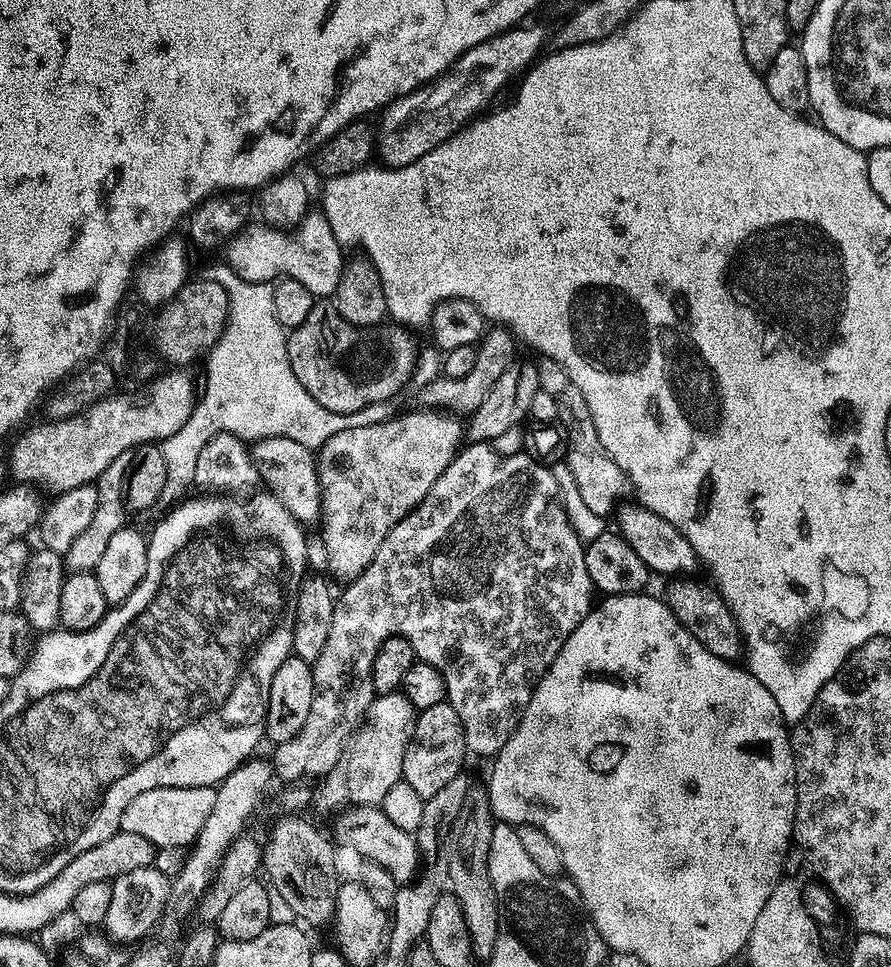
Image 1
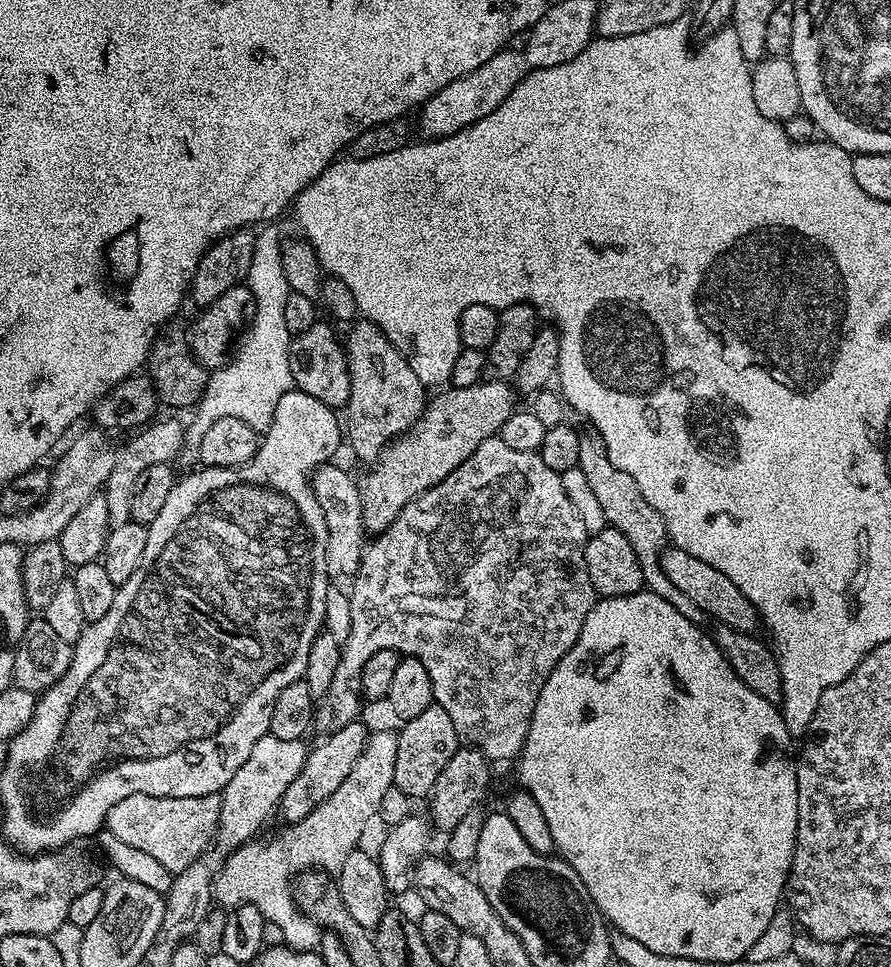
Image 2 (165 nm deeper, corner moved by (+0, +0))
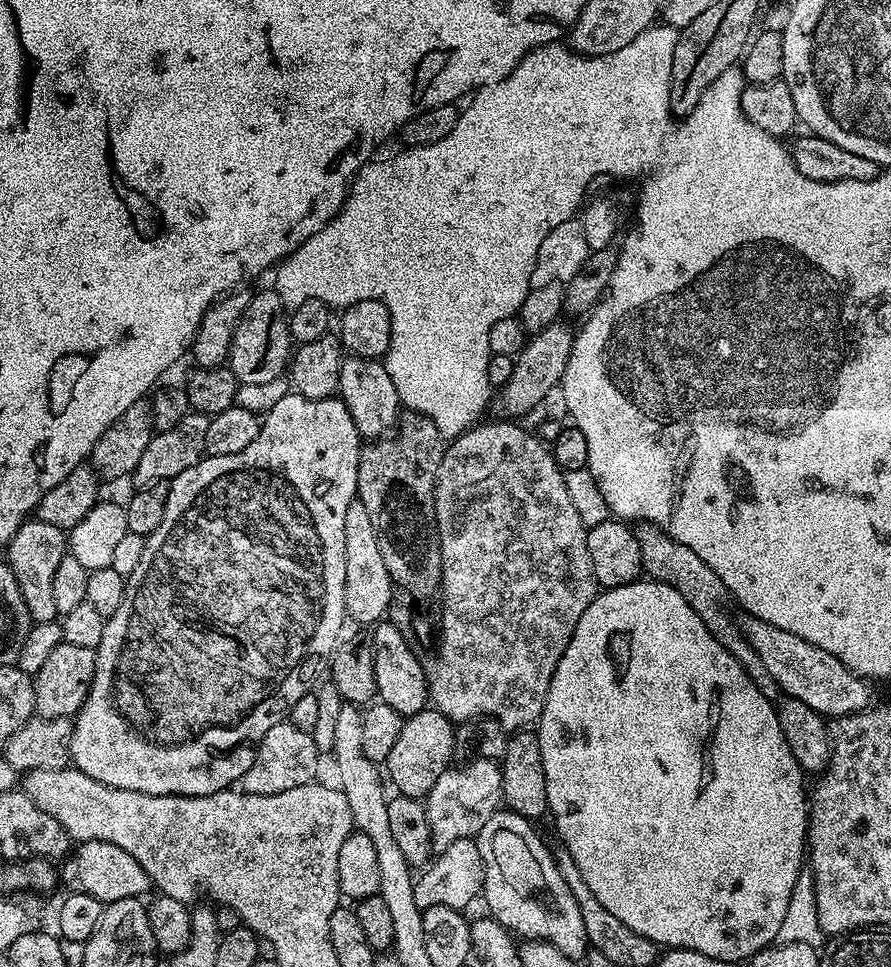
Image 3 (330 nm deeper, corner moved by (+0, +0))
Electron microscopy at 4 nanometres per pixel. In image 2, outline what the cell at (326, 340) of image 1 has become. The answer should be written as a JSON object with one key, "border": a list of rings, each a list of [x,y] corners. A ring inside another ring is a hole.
{"border":[[[317,322],[310,330],[293,335],[292,349],[288,352],[293,385],[303,395],[317,400],[323,407],[340,410],[350,398],[352,378],[348,374],[348,357],[345,345],[336,337],[330,325]]]}

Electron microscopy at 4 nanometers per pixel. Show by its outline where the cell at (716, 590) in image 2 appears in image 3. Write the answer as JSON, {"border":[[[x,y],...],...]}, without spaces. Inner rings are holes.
{"border":[[[745,615],[743,619],[739,621],[740,631],[750,646],[754,646],[758,658],[762,658],[762,666],[766,666],[770,678],[778,682],[785,697],[806,702],[810,710],[825,718],[863,712],[873,703],[873,685],[865,677],[855,676],[841,660],[834,658],[834,654],[826,654],[826,650],[814,646],[814,642],[806,642],[806,638],[798,638],[798,634],[790,634],[790,630],[762,622],[756,616]]]}

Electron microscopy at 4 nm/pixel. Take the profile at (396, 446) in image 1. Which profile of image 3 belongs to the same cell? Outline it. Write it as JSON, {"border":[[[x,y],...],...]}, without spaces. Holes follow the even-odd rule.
{"border":[[[557,322],[535,333],[525,343],[520,355],[515,357],[516,365],[514,374],[510,374],[510,382],[506,382],[498,392],[500,408],[508,415],[505,417],[520,418],[516,416],[524,416],[534,410],[536,412],[541,407],[545,395],[549,393],[549,389],[562,384],[566,362],[570,362],[573,339],[573,329],[568,329],[564,322]]]}

